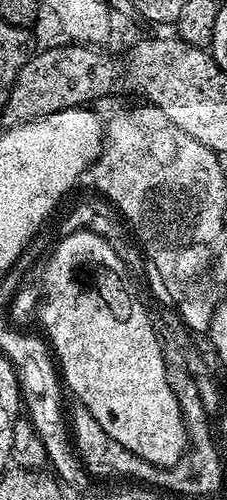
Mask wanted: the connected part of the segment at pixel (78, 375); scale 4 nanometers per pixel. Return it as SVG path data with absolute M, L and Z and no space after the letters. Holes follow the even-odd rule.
M75 228L73 232L55 247L46 265L46 302L38 313L46 328L45 336L52 346L53 356L60 366L61 380L69 392L71 389L78 396L75 397L77 404L88 407L96 423L100 423L120 447L128 447L128 451L153 465L174 467L187 452L188 438L177 396L166 378L158 332L153 329L148 309L142 306L134 290L135 282L126 274L124 263L110 242L89 229ZM62 271L68 289L62 289Z

